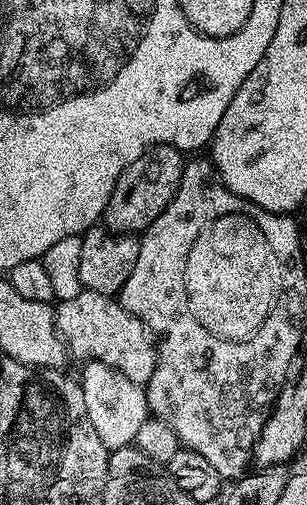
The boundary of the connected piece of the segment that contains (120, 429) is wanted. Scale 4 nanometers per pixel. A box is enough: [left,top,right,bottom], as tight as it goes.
[82,360,149,450]

